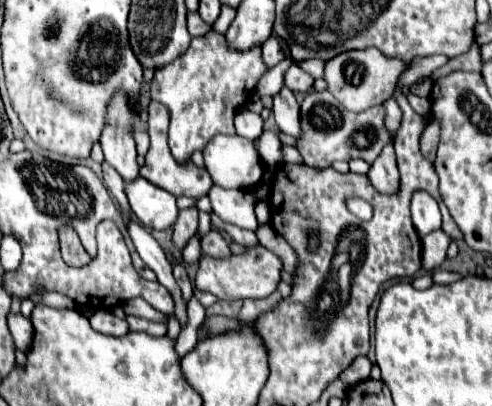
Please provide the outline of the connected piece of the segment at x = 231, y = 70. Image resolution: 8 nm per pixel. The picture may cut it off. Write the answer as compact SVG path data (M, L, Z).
M211 30L201 38L193 38L191 46L169 66L155 72L151 82L151 98L165 104L171 112L169 148L177 162L191 158L195 150L203 150L217 136L235 136L233 118L247 104L259 78L267 72L261 50L235 52L227 48L225 36Z

